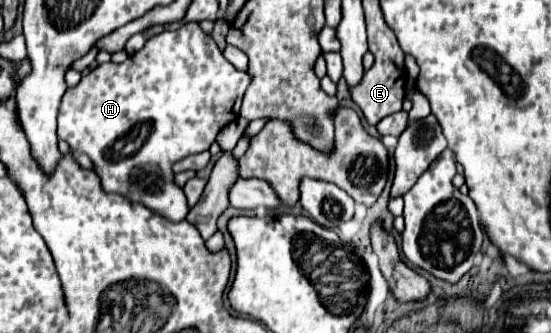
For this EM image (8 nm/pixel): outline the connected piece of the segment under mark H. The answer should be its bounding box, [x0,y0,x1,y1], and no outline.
[57,23,249,221]

